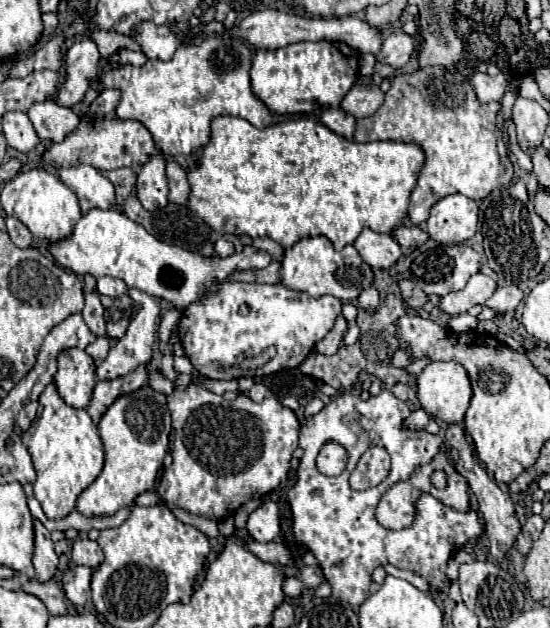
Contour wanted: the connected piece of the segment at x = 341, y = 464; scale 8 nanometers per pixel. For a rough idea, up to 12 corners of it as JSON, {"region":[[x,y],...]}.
{"region":[[333,440],[323,444],[323,468],[327,476],[345,470],[347,452]]}

